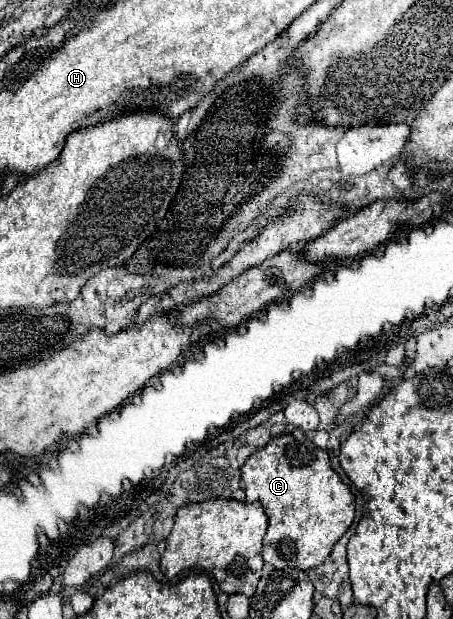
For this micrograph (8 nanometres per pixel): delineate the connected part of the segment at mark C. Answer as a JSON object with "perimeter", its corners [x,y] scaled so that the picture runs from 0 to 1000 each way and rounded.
{"perimeter":[[[625,701],[603,708],[585,724],[567,727],[550,737],[541,753],[532,756],[536,792],[545,798],[545,811],[576,811],[585,830],[594,834],[594,853],[581,869],[581,908],[603,911],[607,918],[664,918],[687,921],[722,905],[740,876],[770,856],[784,837],[784,805],[770,785],[735,763],[726,753],[722,727],[709,727],[678,704]]]}

